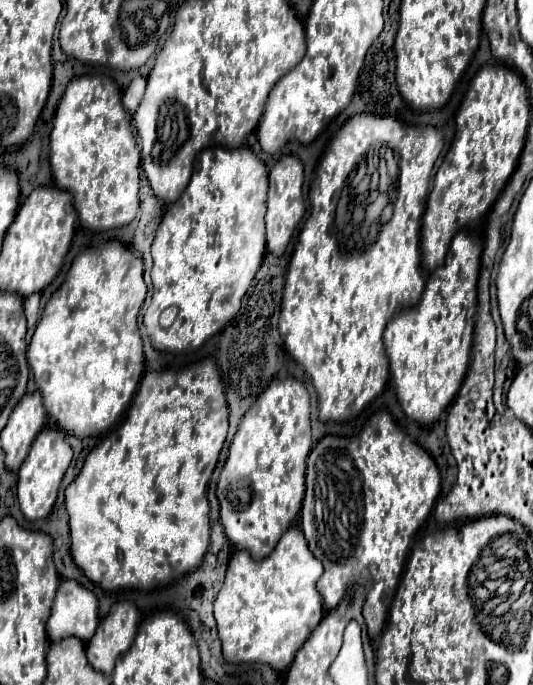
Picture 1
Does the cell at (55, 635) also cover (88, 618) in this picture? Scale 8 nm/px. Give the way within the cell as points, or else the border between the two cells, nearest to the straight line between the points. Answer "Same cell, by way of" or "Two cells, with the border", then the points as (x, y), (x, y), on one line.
Same cell, by way of (80, 608)

